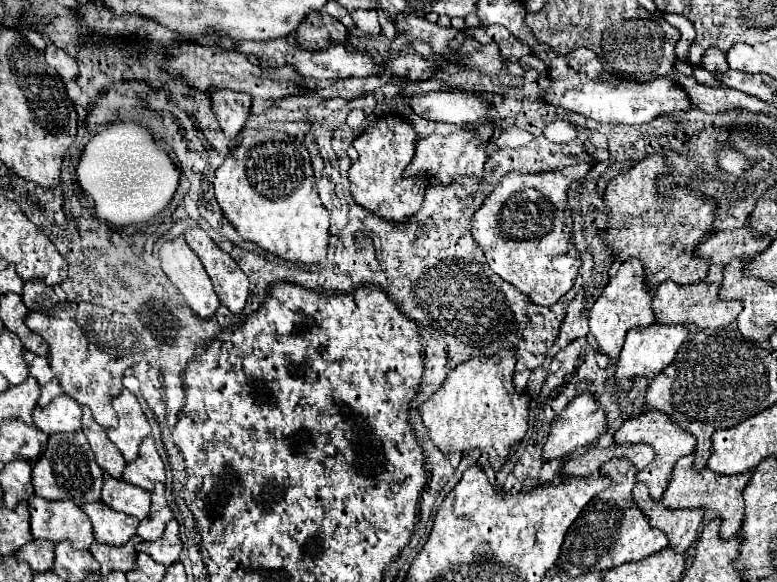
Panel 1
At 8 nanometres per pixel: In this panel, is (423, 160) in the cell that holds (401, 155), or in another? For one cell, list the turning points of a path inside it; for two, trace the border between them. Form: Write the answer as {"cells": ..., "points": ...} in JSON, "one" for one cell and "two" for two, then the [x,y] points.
{"cells":"two","points":[[418,139],[413,159],[405,168],[403,175],[407,178],[424,176],[431,180]]}

